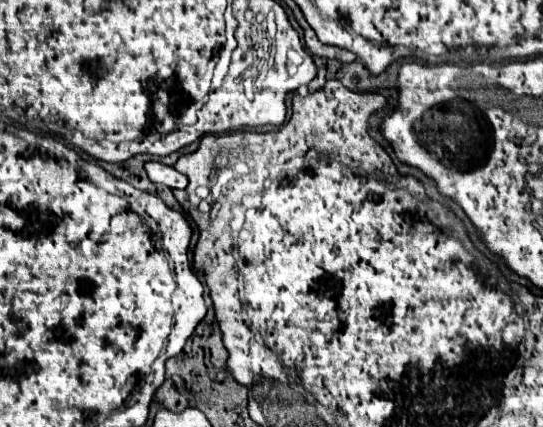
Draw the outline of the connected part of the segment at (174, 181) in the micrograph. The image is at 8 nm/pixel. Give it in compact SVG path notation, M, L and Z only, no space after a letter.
M145 162L145 172L151 182L163 184L167 188L185 188L187 186L187 176L177 172L173 166L165 166L161 162Z

